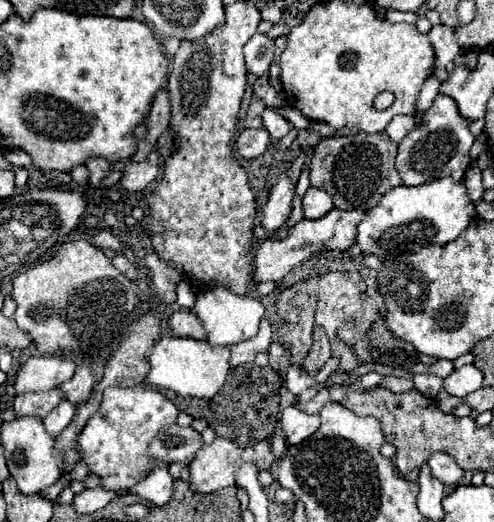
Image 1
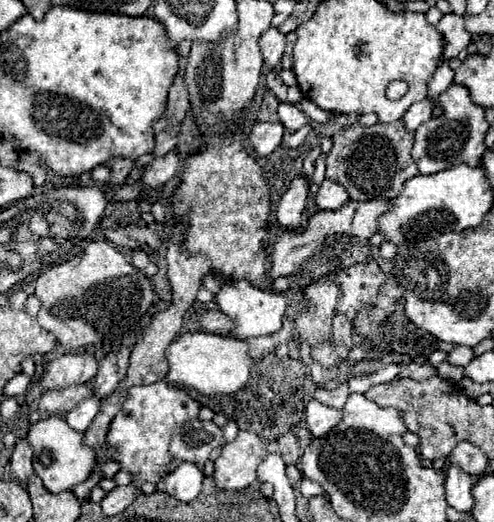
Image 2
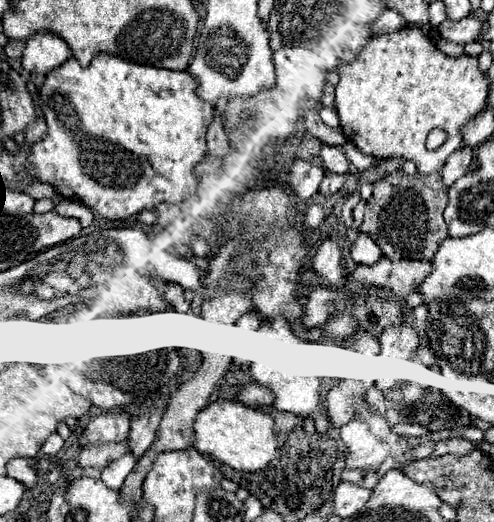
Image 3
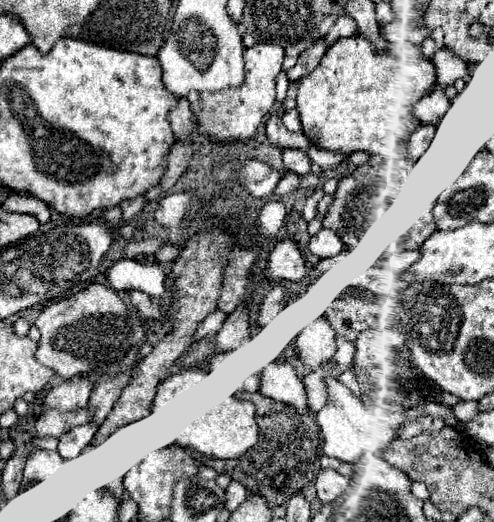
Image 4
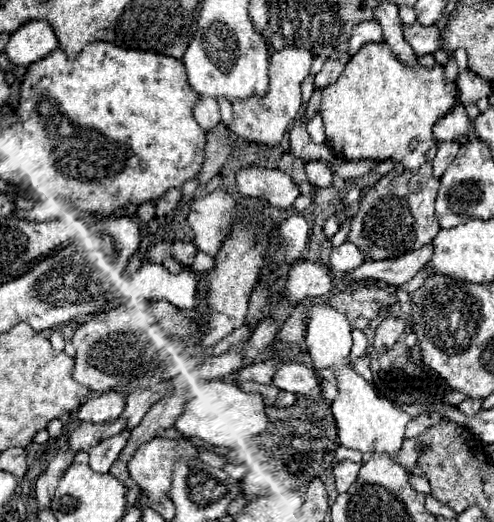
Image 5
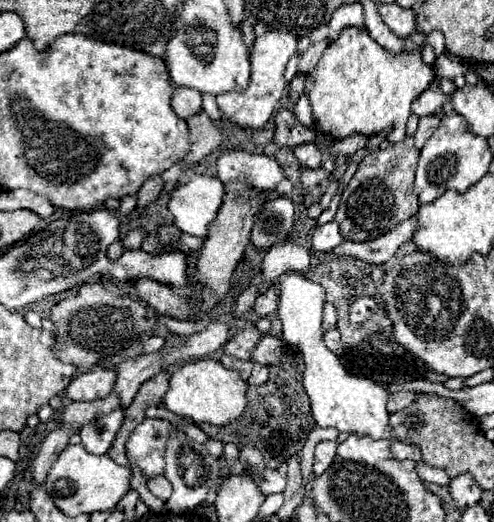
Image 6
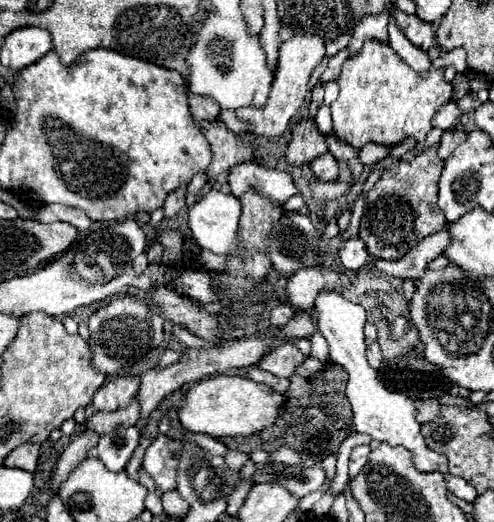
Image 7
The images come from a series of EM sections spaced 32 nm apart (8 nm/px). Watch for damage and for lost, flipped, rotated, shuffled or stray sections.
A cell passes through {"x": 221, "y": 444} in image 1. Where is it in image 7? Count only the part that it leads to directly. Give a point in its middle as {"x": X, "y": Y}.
{"x": 268, "y": 506}

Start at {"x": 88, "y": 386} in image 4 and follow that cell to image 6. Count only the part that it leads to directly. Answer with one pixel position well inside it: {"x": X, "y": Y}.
{"x": 99, "y": 382}

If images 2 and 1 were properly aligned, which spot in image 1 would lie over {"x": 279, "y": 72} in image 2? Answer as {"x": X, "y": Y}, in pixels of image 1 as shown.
{"x": 266, "y": 80}

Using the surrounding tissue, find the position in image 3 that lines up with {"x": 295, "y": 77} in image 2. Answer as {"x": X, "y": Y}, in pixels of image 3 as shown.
{"x": 338, "y": 116}

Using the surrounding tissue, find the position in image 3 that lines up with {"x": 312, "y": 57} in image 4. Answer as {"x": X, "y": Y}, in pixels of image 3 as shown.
{"x": 350, "y": 48}

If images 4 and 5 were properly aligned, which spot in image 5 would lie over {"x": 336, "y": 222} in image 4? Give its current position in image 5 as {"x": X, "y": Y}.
{"x": 357, "y": 233}

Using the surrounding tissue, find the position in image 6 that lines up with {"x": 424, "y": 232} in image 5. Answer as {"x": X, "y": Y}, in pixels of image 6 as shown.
{"x": 404, "y": 207}

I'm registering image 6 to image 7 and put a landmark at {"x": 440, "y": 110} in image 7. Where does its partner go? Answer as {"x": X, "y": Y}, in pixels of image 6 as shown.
{"x": 418, "y": 97}

